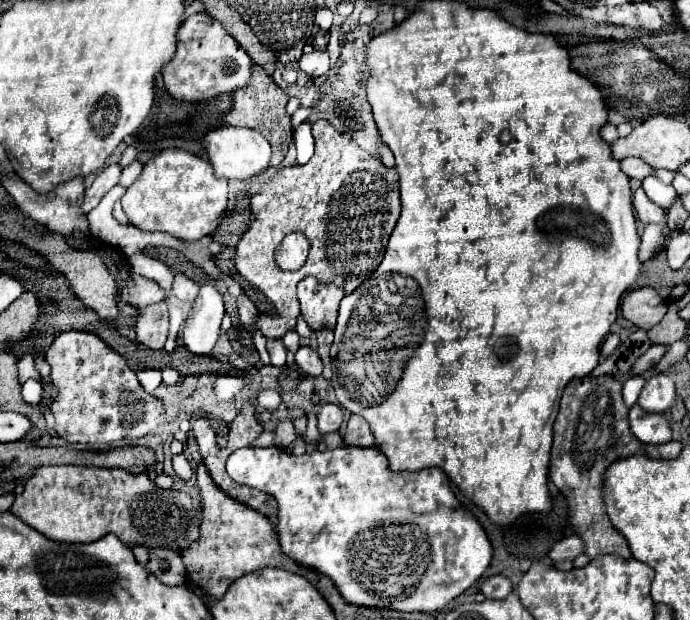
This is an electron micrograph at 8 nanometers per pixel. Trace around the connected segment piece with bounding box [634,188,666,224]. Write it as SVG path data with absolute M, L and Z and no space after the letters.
M638 188L634 192L634 208L636 208L636 214L638 214L642 224L658 224L658 222L662 222L666 218L662 208L656 206L654 202L650 202L642 188Z

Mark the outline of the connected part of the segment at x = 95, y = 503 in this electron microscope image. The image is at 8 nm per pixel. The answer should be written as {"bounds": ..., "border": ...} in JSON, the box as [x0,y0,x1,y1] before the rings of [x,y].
{"bounds":[10,466,202,554],"border":[[[98,466],[38,468],[10,510],[56,542],[94,542],[106,534],[116,534],[128,546],[168,548],[178,554],[198,540],[202,522],[198,500],[188,492],[158,488],[148,478],[148,470],[132,474]]]}

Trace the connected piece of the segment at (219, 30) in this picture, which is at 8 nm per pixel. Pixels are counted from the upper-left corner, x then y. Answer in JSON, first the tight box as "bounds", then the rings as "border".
{"bounds":[162,12,250,102],"border":[[[200,12],[186,18],[178,28],[176,54],[162,68],[162,78],[164,88],[174,98],[184,102],[202,102],[246,86],[250,78],[250,66],[250,56],[238,46],[238,42],[234,42],[234,38],[226,34],[224,26],[208,14]]]}

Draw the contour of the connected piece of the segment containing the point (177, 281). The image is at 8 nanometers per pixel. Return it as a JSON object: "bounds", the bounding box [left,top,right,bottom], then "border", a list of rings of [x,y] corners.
{"bounds":[172,274,199,303],"border":[[[182,274],[174,277],[172,292],[183,301],[192,303],[198,295],[199,288],[199,285],[194,280]]]}

